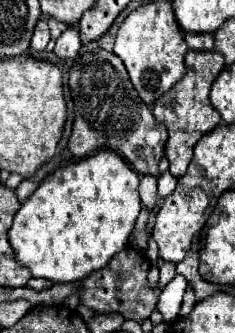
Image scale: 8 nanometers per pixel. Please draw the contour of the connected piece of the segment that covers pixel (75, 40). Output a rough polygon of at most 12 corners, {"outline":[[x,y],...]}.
{"outline":[[68,28],[56,40],[58,58],[74,58],[80,50],[80,32]]}

